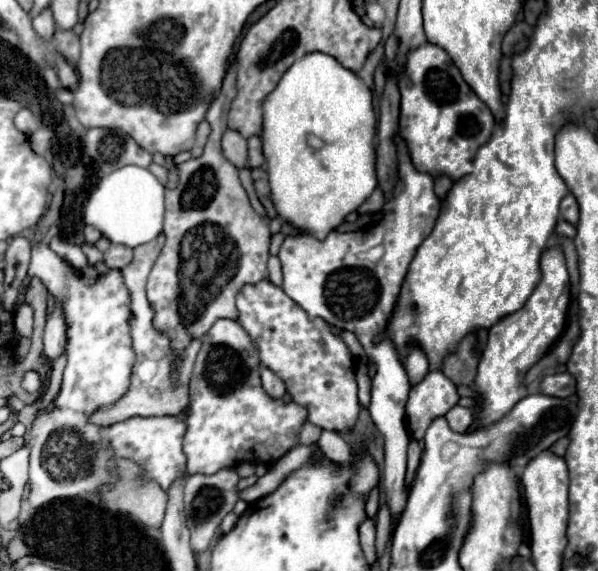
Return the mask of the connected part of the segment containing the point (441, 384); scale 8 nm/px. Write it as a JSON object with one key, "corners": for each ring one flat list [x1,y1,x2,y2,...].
{"corners":[[430,372,422,382,412,386,406,404,410,436,416,440,424,438,428,424,456,406,458,398,454,382,442,372]]}

